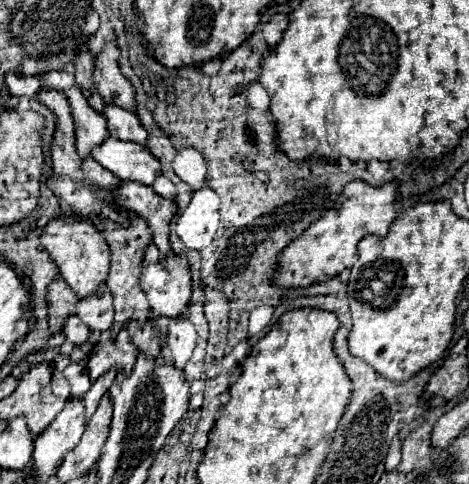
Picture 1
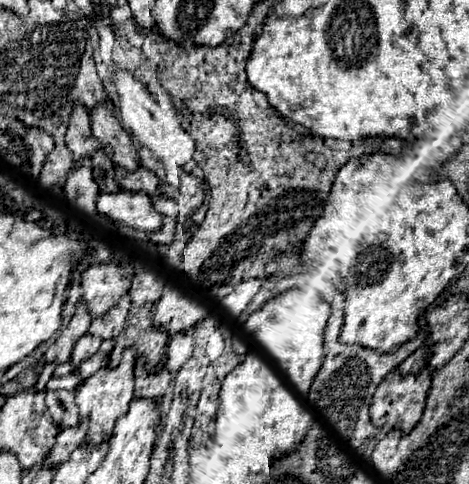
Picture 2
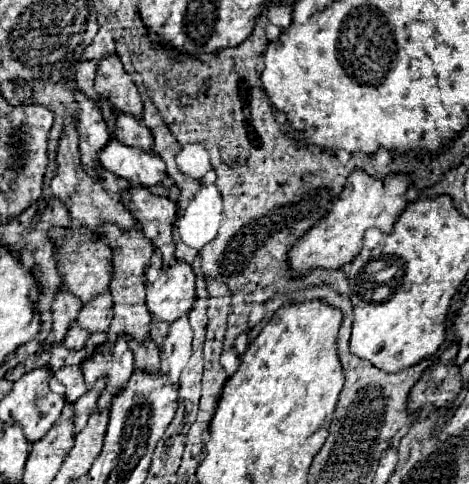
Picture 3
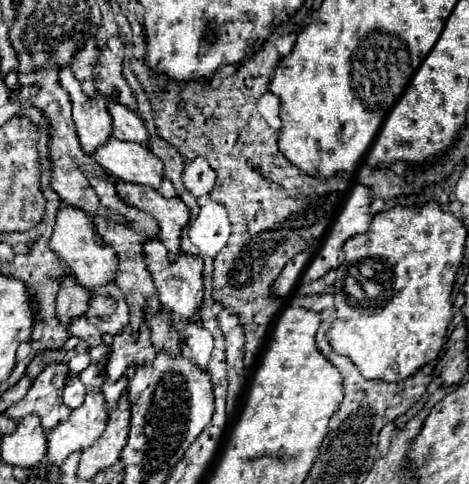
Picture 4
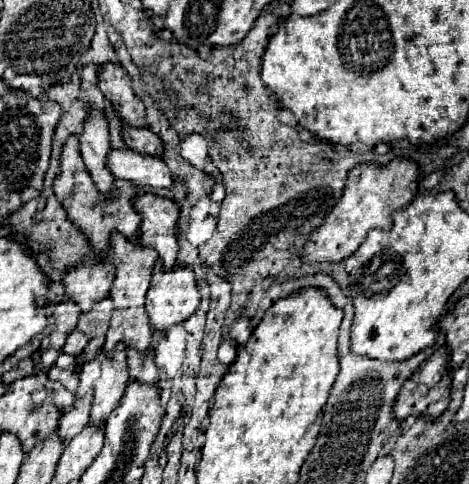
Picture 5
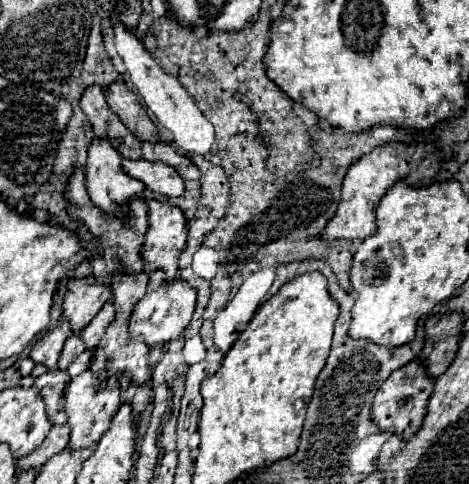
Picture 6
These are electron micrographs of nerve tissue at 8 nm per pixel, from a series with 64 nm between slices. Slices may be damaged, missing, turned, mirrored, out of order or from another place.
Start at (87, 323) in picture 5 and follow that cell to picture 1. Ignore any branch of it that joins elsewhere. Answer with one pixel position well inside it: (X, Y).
(96, 311)

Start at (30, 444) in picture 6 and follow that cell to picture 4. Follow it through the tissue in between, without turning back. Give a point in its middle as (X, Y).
(46, 396)

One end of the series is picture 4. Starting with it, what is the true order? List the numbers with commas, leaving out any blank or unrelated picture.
4, 1, 3, 5, 2, 6

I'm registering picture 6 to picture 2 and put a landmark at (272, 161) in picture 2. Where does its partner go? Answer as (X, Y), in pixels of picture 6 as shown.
(284, 159)

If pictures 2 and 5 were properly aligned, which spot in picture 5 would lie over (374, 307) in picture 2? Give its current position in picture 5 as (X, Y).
(382, 313)

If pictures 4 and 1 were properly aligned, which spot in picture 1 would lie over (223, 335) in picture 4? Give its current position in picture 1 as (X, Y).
(206, 327)

